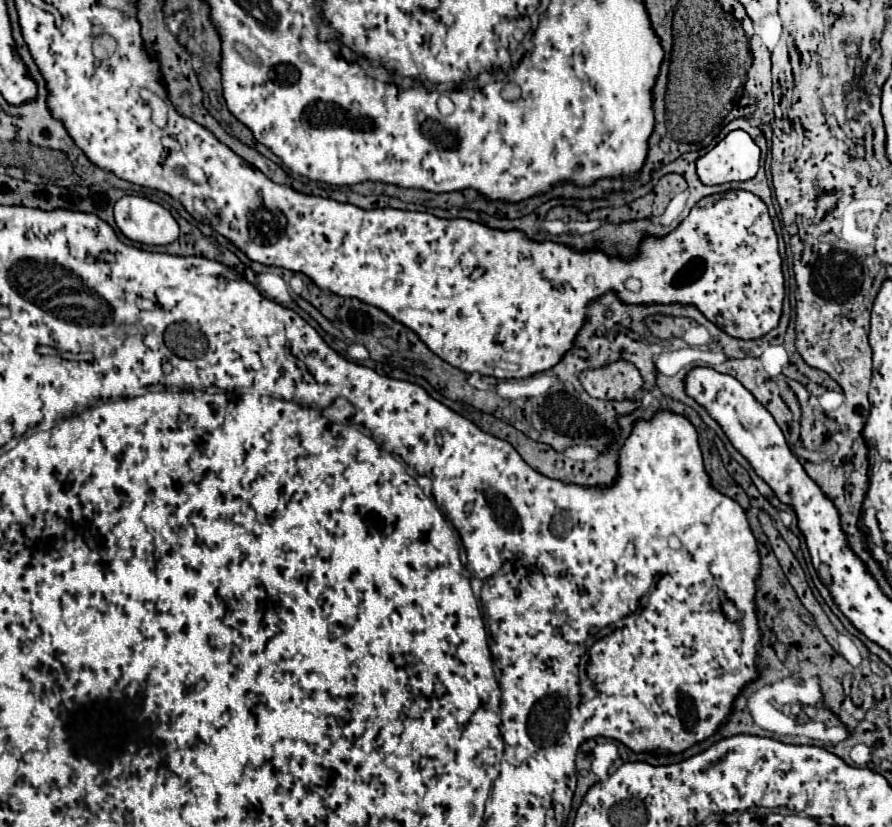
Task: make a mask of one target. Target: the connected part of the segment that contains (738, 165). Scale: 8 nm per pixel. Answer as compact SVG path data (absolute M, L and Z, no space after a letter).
M744 130L730 132L716 148L698 158L698 176L704 184L744 182L756 176L760 148Z

